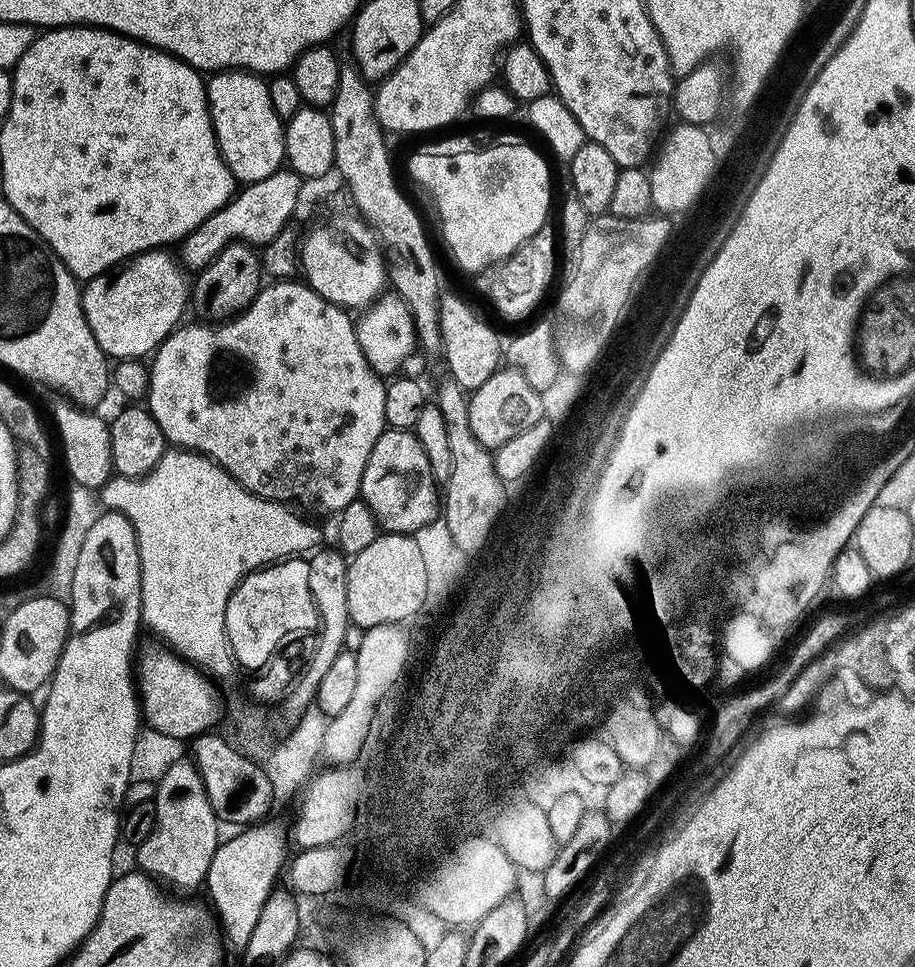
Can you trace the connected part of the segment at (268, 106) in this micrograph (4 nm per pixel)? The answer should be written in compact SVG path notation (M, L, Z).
M225 70L206 80L208 109L226 166L241 185L253 184L281 171L285 163L285 121L274 110L267 83L255 72Z

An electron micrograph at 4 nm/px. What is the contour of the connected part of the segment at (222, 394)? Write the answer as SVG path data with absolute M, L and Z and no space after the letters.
M292 278L277 279L272 285L269 283L260 289L248 308L237 313L232 319L223 322L185 323L177 327L176 331L160 343L160 347L151 357L153 360L148 368L146 407L158 422L169 445L210 457L215 464L225 468L247 492L289 506L301 504L304 508L317 508L320 512L338 514L343 508L350 506L352 500L359 497L362 474L366 470L370 450L374 450L374 442L378 442L380 435L386 431L384 422L386 384L366 362L360 349L360 337L356 335L356 324L348 317L351 315L341 305L321 298L314 289L308 287L307 283L299 283L295 284Z

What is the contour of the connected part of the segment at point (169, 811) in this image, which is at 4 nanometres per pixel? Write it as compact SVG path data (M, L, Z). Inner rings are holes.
M180 758L157 781L153 804L154 830L147 836L146 842L135 847L135 865L145 875L180 888L200 886L211 871L212 858L220 843L220 821L210 806L201 776L191 759Z

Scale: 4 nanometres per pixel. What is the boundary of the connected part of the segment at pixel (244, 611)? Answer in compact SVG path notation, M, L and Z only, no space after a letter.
M300 556L277 561L245 575L232 591L224 619L225 636L233 659L239 667L242 665L253 672L270 664L288 636L315 631L318 625L317 606L310 594L309 564Z

